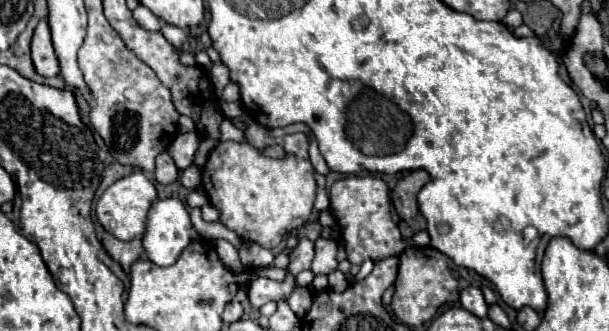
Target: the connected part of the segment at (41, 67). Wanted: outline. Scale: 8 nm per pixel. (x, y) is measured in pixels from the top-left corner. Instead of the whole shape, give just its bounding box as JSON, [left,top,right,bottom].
[31,20,59,76]

